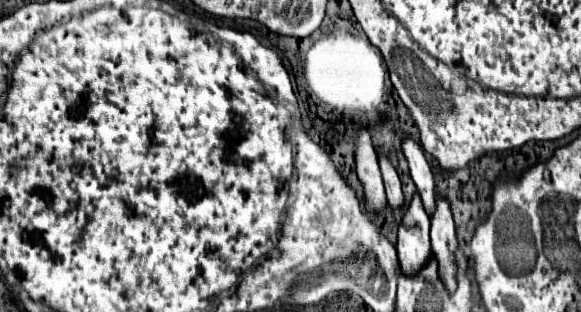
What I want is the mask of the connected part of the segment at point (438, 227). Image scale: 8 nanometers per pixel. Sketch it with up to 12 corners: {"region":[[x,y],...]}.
{"region":[[438,196],[432,252],[440,280],[456,290],[456,234],[448,202]]}

